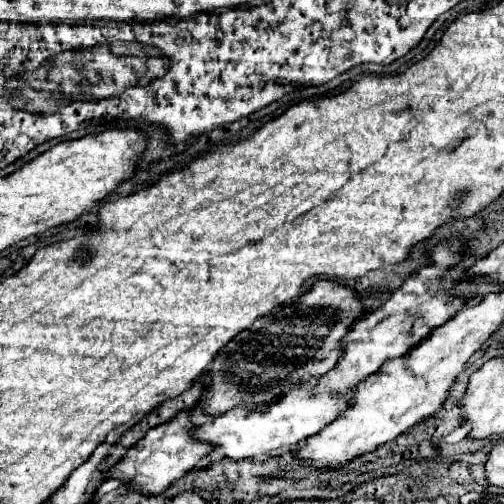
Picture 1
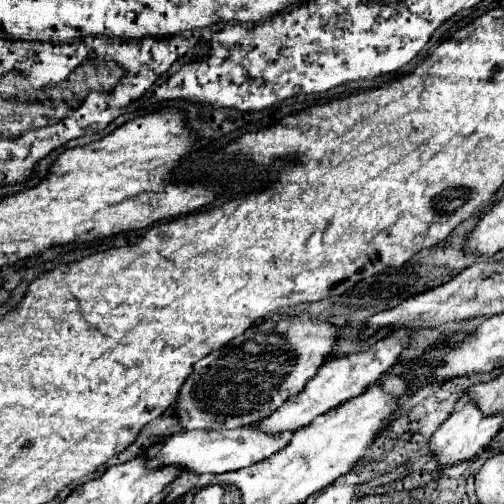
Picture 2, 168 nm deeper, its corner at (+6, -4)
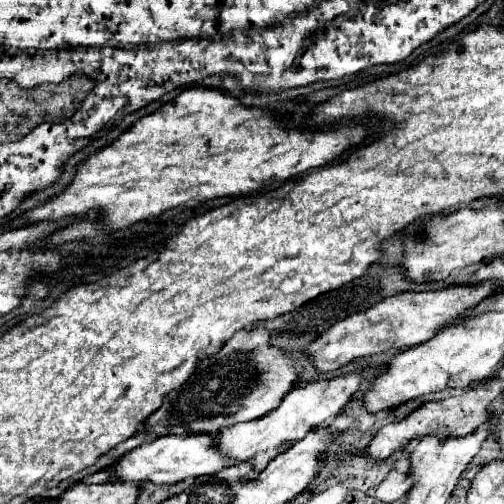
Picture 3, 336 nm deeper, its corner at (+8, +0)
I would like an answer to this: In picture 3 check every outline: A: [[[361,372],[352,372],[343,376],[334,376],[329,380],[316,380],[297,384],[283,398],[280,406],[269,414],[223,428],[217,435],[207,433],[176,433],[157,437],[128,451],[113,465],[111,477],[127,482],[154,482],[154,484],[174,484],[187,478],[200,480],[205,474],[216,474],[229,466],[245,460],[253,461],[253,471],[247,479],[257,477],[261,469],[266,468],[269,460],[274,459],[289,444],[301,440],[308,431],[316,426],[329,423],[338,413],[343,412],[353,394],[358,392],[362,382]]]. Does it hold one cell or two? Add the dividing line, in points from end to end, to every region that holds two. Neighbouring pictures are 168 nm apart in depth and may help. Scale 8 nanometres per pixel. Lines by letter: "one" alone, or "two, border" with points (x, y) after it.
A: two, border (214, 436), (212, 438), (235, 462)

